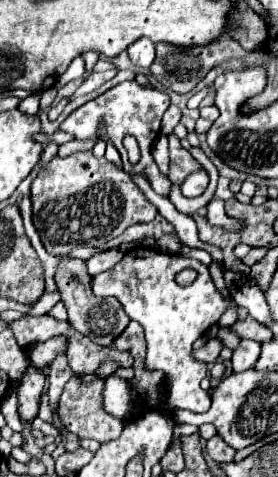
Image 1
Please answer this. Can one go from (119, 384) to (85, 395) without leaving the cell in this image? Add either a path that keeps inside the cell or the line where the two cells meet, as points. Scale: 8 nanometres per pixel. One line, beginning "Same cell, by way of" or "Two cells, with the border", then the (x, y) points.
Two cells, with the border (105, 378), (105, 390), (103, 393), (105, 409), (107, 409), (107, 411), (109, 413), (112, 413), (114, 416), (123, 419)

